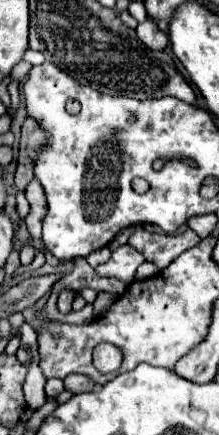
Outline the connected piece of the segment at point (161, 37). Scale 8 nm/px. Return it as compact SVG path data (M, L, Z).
M145 20L137 26L137 38L149 48L149 50L163 50L169 42L169 36L165 32L161 32L157 28L157 24L153 24L151 20Z

